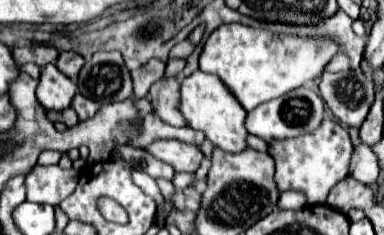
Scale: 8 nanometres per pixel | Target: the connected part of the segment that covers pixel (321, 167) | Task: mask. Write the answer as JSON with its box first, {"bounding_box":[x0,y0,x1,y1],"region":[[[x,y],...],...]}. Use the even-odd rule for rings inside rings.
{"bounding_box":[269,118,353,204],"region":[[[329,118],[323,120],[319,130],[311,134],[303,134],[303,138],[289,138],[289,140],[269,142],[269,144],[271,144],[271,156],[275,158],[277,164],[275,182],[279,190],[281,192],[303,190],[309,204],[325,204],[327,190],[348,176],[353,144],[349,140],[347,130]]]}

